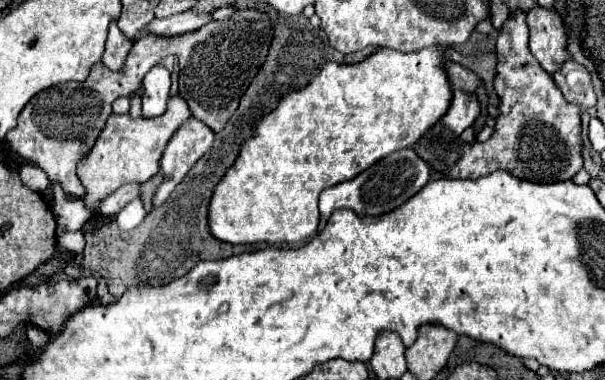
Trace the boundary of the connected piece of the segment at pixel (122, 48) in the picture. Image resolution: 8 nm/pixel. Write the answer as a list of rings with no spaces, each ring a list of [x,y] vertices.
[[[113,23],[109,27],[109,37],[107,37],[107,43],[105,43],[105,55],[103,55],[103,63],[111,69],[111,71],[121,71],[123,65],[125,65],[125,59],[129,55],[133,47],[133,41],[127,39],[117,23]]]

